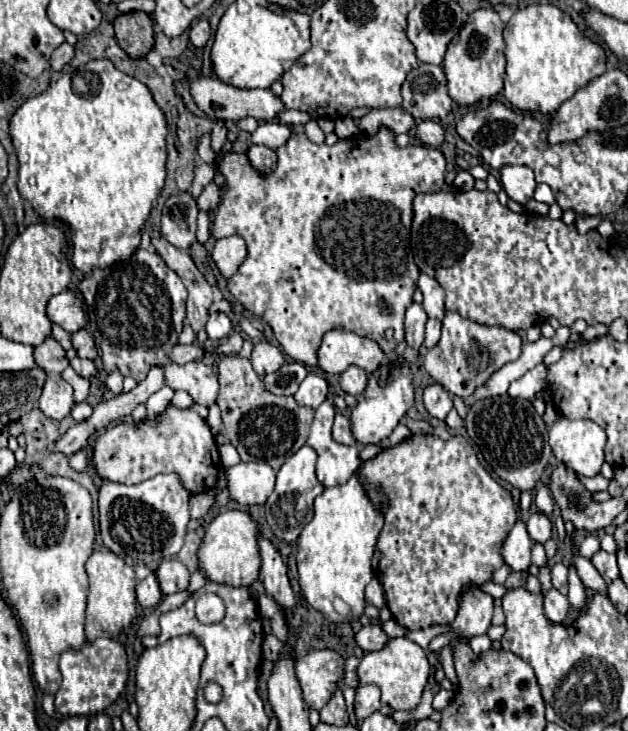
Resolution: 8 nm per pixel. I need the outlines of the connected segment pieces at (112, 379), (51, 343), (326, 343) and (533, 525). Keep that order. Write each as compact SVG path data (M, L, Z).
M116 370L107 375L105 384L115 395L119 395L123 392L123 379L121 373Z
M48 337L42 345L38 345L34 349L34 359L36 365L42 367L46 373L62 373L68 367L68 359L66 359L66 351L62 349L62 345Z
M334 329L326 333L318 349L318 365L324 373L344 373L350 365L374 373L388 359L380 345L368 337L348 333L344 329Z
M532 513L526 525L528 525L530 537L538 543L546 543L552 537L552 523L544 513Z

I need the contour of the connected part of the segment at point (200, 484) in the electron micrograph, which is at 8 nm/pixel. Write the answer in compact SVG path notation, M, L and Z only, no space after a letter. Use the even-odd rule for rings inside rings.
M168 403L166 411L154 419L144 419L138 423L122 421L106 429L96 439L92 463L102 479L126 485L146 481L158 473L178 473L182 487L190 495L212 489L222 471L218 447L206 421L202 421L196 411L180 409L172 403Z

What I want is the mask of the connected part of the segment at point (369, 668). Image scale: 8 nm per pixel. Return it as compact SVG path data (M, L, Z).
M406 637L392 639L384 649L366 653L358 665L360 685L378 685L382 691L382 703L390 705L394 711L412 711L422 699L422 689L430 675L430 663L426 651Z

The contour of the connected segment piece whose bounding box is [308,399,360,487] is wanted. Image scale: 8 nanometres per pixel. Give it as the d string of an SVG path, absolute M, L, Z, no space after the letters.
M326 399L314 411L314 421L310 427L310 437L308 437L308 445L312 445L318 453L316 475L324 487L342 485L360 467L358 447L340 445L330 435L334 413L336 413L334 403Z

